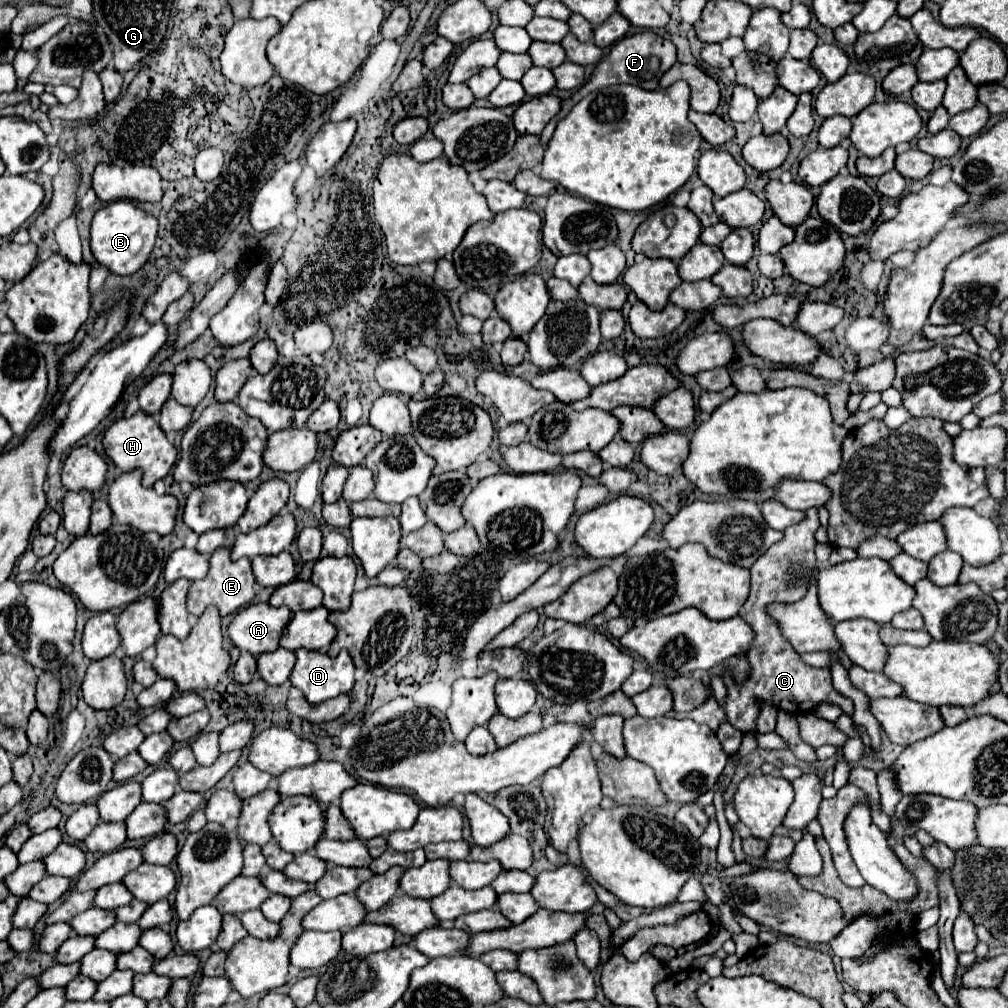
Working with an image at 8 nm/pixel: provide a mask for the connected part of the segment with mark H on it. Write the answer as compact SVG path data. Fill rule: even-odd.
M138 410L130 418L122 418L122 420L114 422L106 430L106 434L102 438L102 446L104 446L106 454L114 460L114 464L122 472L142 468L144 470L144 478L142 478L144 486L152 486L156 480L162 480L170 472L170 468L174 466L176 456L178 456L176 448L166 440L166 434L158 426L154 416L150 416L150 414L142 412L142 410Z

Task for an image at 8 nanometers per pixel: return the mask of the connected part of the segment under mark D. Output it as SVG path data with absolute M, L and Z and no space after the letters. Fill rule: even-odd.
M302 648L302 650L296 650L296 666L290 676L290 682L292 682L292 686L302 690L304 698L310 704L320 704L324 700L336 698L338 694L350 692L350 688L354 684L354 664L352 664L352 658L346 650L342 650L336 658L330 658L328 654L322 654L318 650L304 650Z

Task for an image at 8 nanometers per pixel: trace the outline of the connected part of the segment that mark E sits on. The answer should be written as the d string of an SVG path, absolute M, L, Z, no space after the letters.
M218 548L212 558L210 558L210 570L206 574L206 578L202 580L194 580L190 590L188 590L188 612L194 616L200 616L206 606L214 604L220 610L220 616L228 616L244 606L248 606L256 594L254 590L254 574L250 568L250 560L242 558L238 562L230 560L230 550L228 548Z

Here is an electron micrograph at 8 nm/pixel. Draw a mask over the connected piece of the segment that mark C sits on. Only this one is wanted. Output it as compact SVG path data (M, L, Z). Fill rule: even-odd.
M810 508L806 510L806 518L800 524L794 524L784 530L782 542L774 544L766 554L762 554L754 566L750 568L752 572L752 588L746 604L738 612L756 632L754 644L748 650L748 664L750 672L744 682L736 682L734 674L730 670L724 670L722 680L726 684L728 696L726 702L722 704L722 710L726 712L728 722L738 728L740 732L754 732L756 730L756 720L760 712L760 704L772 704L778 706L784 712L812 712L816 704L828 702L840 706L846 714L854 714L854 704L850 698L842 696L840 692L834 690L830 670L808 666L800 660L800 656L790 648L790 642L782 636L776 620L766 612L770 604L790 604L796 600L802 600L806 596L806 590L810 586L812 574L816 572L816 530L820 526L818 520L818 510ZM798 706L798 708L790 708Z

